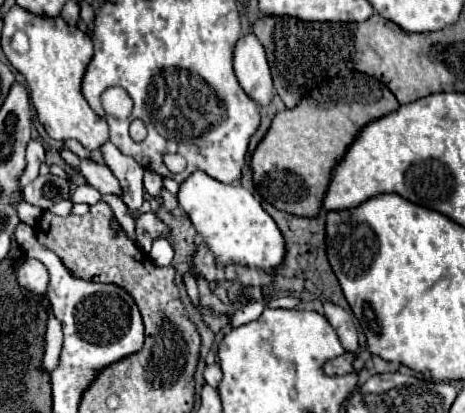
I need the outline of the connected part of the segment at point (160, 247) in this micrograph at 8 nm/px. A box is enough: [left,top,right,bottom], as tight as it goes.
[150,238,172,266]

